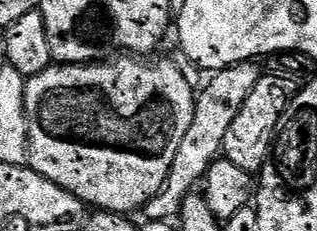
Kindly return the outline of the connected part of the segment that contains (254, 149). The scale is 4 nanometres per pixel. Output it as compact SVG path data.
M265 73L261 80L251 89L247 101L243 101L243 109L239 109L239 117L231 121L231 129L227 129L227 137L223 148L224 158L231 161L231 165L239 165L239 169L250 173L260 172L264 168L266 159L269 158L270 151L273 150L273 139L277 136L277 126L281 123L283 113L289 110L289 101L297 94L299 87L290 76L284 73Z

